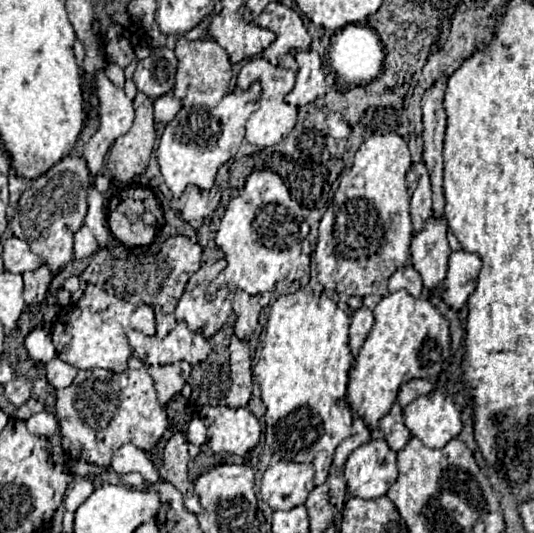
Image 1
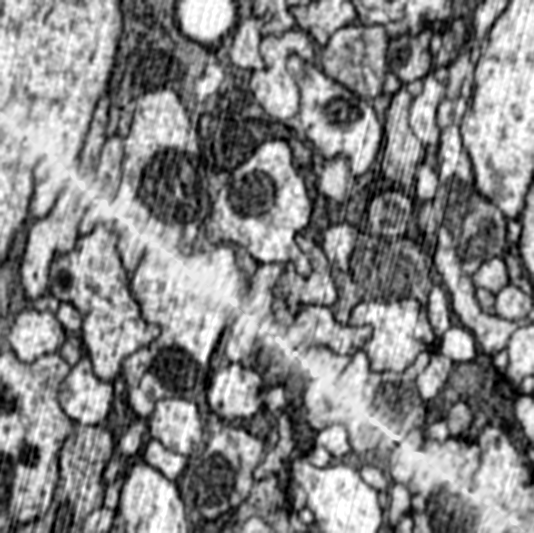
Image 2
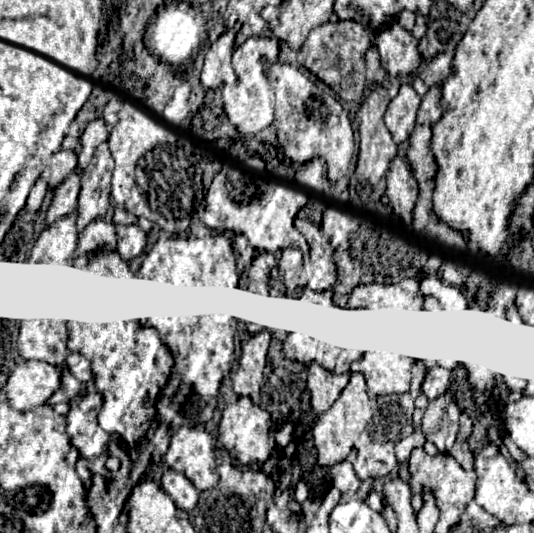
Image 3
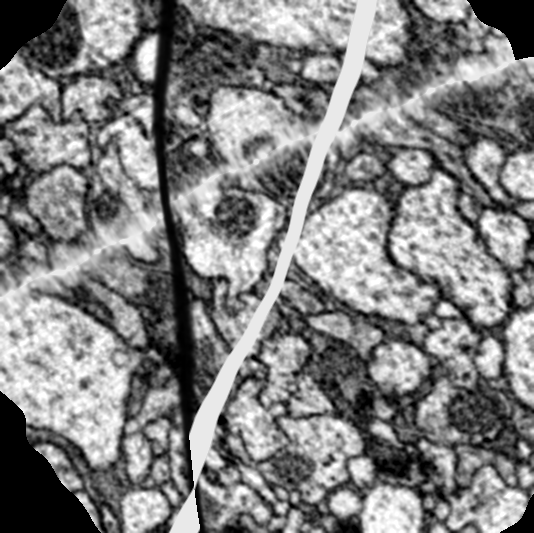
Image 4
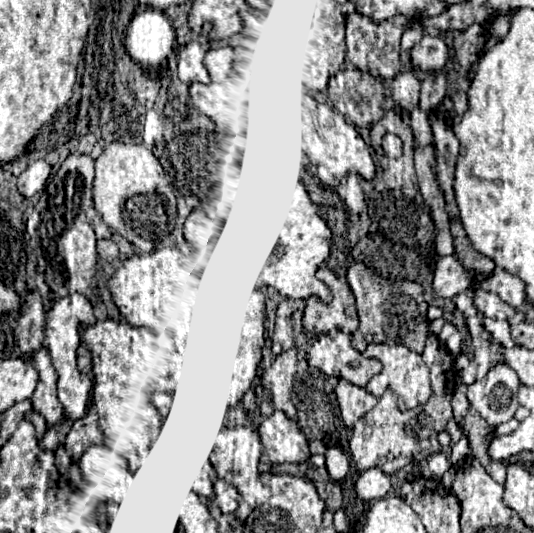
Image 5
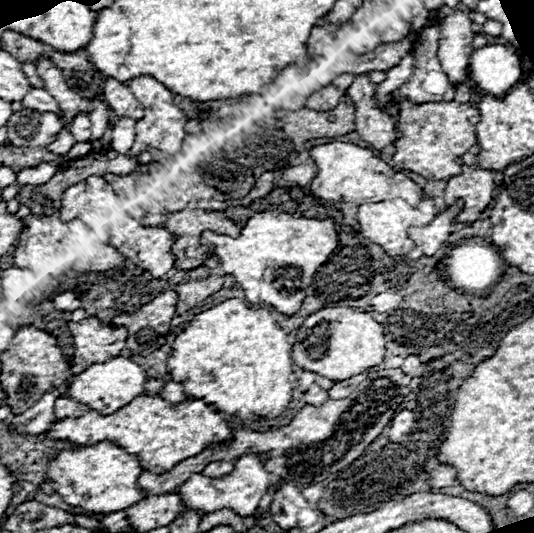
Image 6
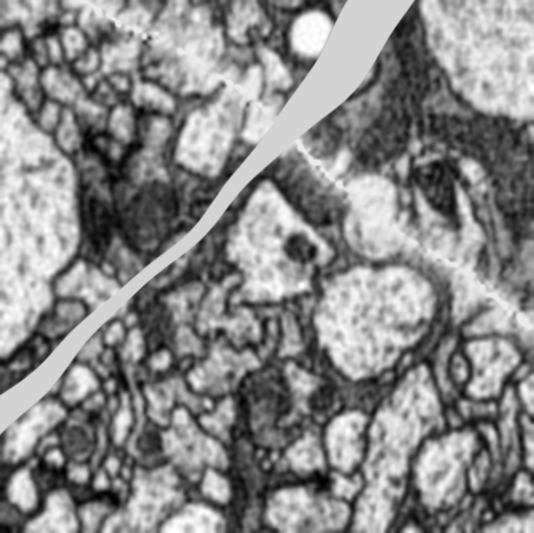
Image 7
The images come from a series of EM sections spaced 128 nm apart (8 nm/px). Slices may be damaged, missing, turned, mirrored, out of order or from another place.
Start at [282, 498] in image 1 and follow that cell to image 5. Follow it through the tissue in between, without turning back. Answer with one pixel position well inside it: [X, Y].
[234, 451]

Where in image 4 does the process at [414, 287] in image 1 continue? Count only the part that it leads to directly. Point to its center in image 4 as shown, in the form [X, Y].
[412, 167]

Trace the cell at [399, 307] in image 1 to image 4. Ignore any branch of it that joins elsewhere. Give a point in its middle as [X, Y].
[433, 240]

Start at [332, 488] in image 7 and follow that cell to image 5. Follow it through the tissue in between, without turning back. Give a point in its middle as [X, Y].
[226, 496]

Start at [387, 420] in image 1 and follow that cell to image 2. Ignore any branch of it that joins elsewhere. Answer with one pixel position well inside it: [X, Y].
[70, 352]

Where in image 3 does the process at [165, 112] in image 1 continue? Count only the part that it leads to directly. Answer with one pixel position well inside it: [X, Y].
[376, 74]

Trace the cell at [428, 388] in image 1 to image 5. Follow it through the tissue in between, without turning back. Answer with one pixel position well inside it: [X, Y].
[83, 357]

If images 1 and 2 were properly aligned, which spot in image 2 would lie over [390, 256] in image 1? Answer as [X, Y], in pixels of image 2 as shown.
[131, 201]

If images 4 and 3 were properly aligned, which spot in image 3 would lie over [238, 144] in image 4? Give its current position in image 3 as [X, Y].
[173, 145]

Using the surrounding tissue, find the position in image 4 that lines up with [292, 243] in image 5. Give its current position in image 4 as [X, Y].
[221, 242]

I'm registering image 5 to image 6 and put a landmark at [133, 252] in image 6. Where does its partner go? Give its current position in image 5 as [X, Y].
[341, 374]

